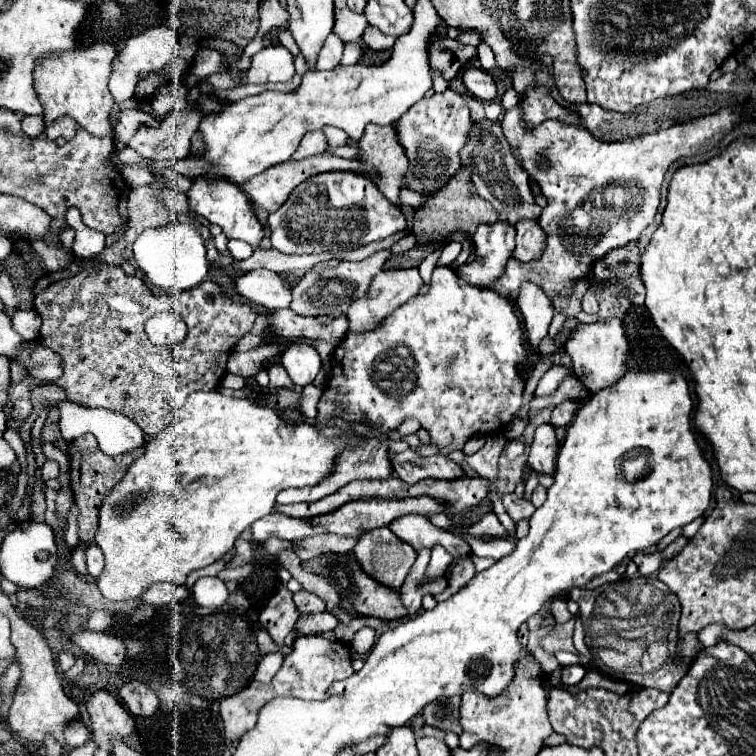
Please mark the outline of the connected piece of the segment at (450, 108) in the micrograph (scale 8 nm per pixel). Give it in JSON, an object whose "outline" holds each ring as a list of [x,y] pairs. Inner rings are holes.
{"outline":[[[444,90],[430,98],[416,102],[406,114],[396,120],[396,138],[408,158],[408,170],[402,180],[402,188],[414,190],[424,196],[432,196],[462,168],[460,150],[468,140],[468,128],[472,128],[470,108],[464,98],[454,90]]]}

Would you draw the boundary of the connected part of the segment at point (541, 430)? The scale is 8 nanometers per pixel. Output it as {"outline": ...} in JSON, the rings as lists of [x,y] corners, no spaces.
{"outline":[[[542,424],[536,428],[532,450],[528,456],[528,464],[538,474],[554,474],[558,456],[558,442],[556,442],[556,428],[550,424]]]}

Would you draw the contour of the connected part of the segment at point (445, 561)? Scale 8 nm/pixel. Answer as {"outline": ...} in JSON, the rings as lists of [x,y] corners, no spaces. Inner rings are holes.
{"outline":[[[434,546],[432,548],[432,556],[430,556],[430,564],[428,564],[428,570],[426,570],[426,576],[428,582],[434,580],[434,578],[440,578],[448,572],[452,564],[452,556],[442,548],[442,546]]]}

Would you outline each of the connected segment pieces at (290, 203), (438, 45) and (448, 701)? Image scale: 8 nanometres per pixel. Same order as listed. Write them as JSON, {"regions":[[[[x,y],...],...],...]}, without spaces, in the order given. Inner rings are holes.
{"regions":[[[[332,170],[324,174],[316,174],[308,178],[306,182],[298,184],[288,200],[278,208],[278,212],[268,216],[270,224],[270,242],[272,248],[284,252],[284,254],[320,254],[328,250],[350,250],[364,244],[370,244],[374,240],[384,240],[396,232],[402,232],[406,228],[404,214],[388,202],[380,190],[376,190],[376,184],[372,180],[364,178],[362,174],[352,174],[352,170]]],[[[434,36],[430,46],[430,68],[442,72],[442,76],[450,82],[460,68],[464,68],[464,62],[470,62],[476,58],[478,52],[472,46],[458,44],[456,40],[448,36]]],[[[460,696],[444,698],[444,700],[436,700],[424,706],[422,716],[424,716],[424,722],[432,728],[460,734],[462,728],[458,722],[458,708],[460,708]]]]}

